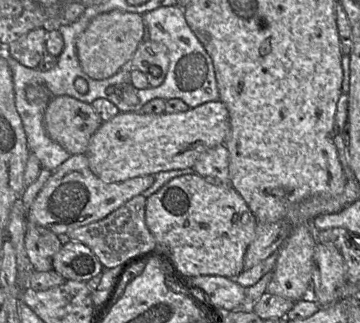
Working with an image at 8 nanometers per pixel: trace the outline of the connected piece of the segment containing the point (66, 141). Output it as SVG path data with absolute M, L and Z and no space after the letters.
M71 96L54 97L45 109L44 126L48 136L71 155L86 154L89 142L101 124L102 120L91 104Z

